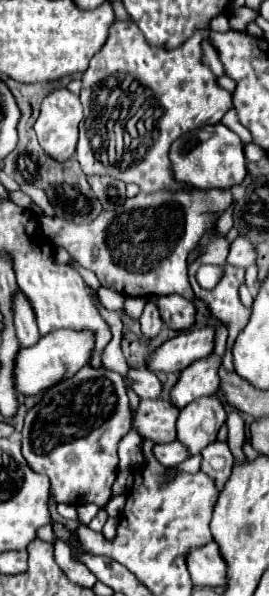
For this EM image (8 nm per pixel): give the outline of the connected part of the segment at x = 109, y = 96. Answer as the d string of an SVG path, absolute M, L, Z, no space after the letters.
M114 21L110 25L108 39L100 53L96 53L82 73L80 101L84 105L84 119L80 121L80 139L76 157L86 175L112 175L124 183L134 183L144 193L156 193L162 189L180 191L192 189L180 185L172 177L168 149L176 137L202 127L216 125L234 107L232 93L218 85L216 75L202 61L202 33L194 33L184 45L176 49L154 49L144 41L144 35L132 21Z

